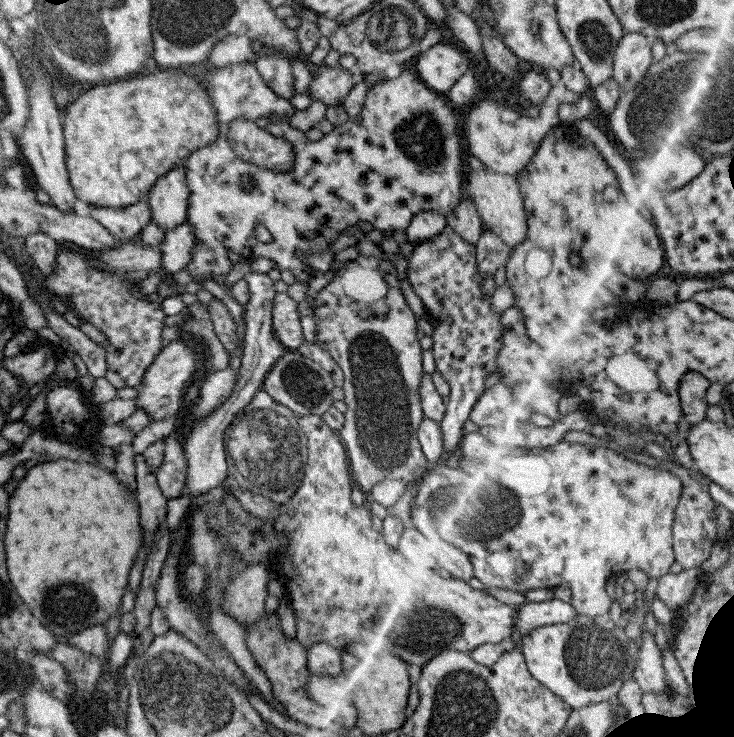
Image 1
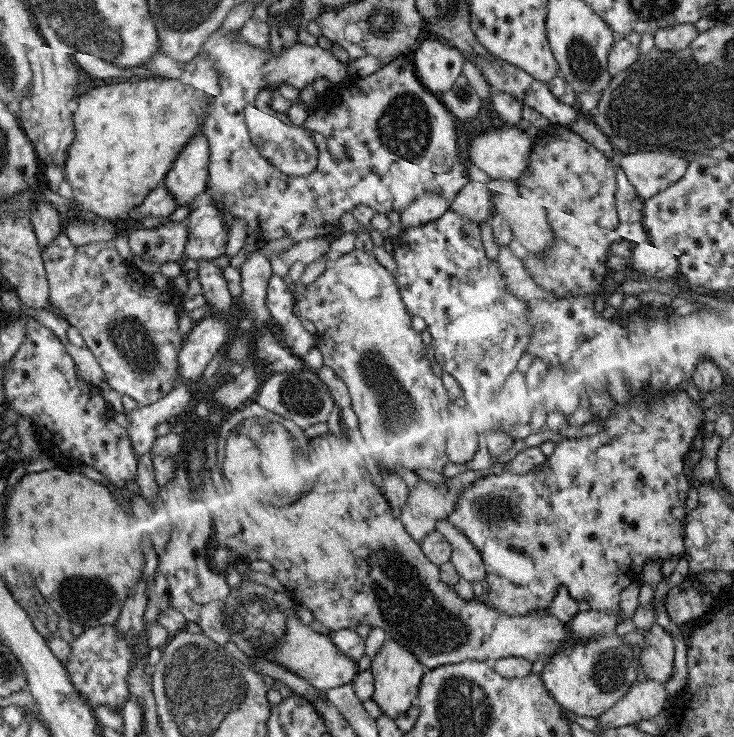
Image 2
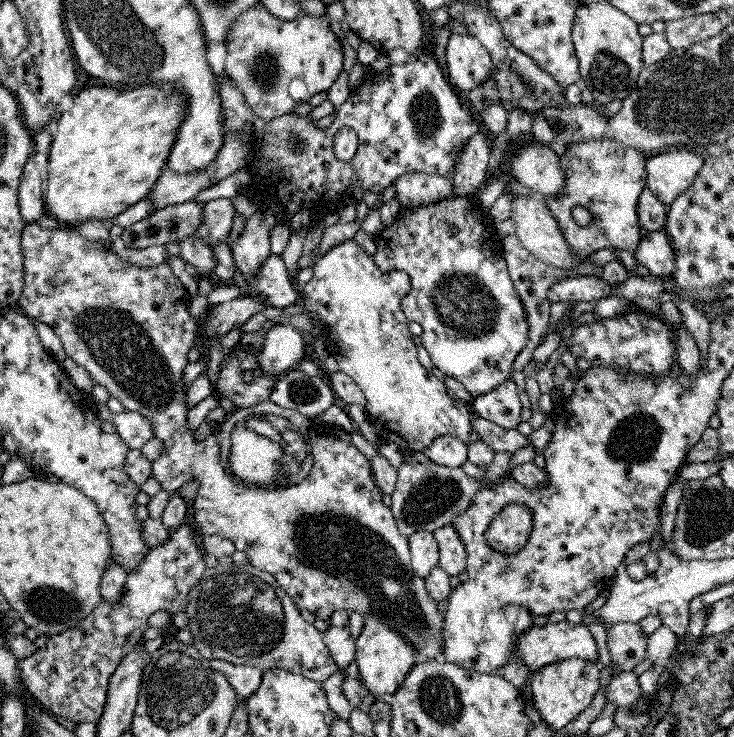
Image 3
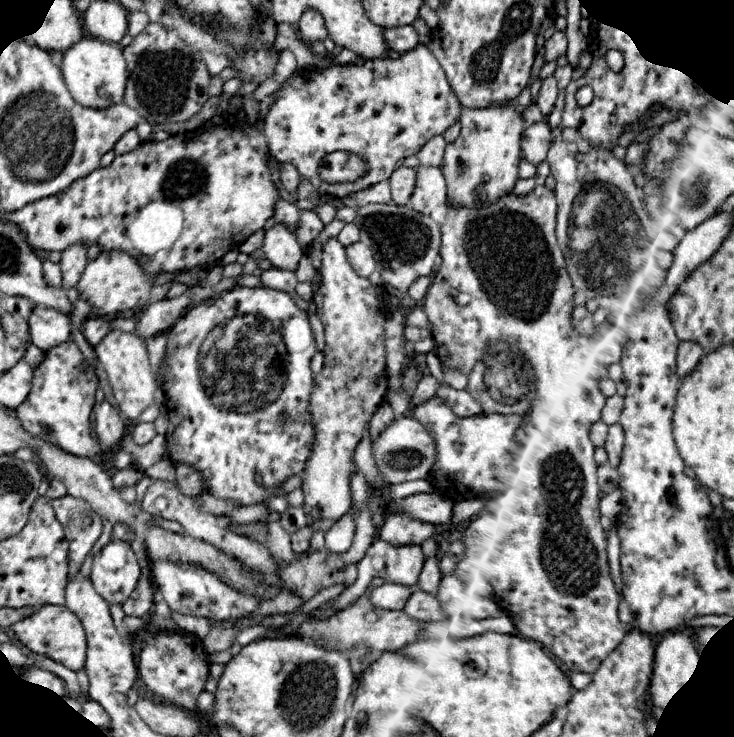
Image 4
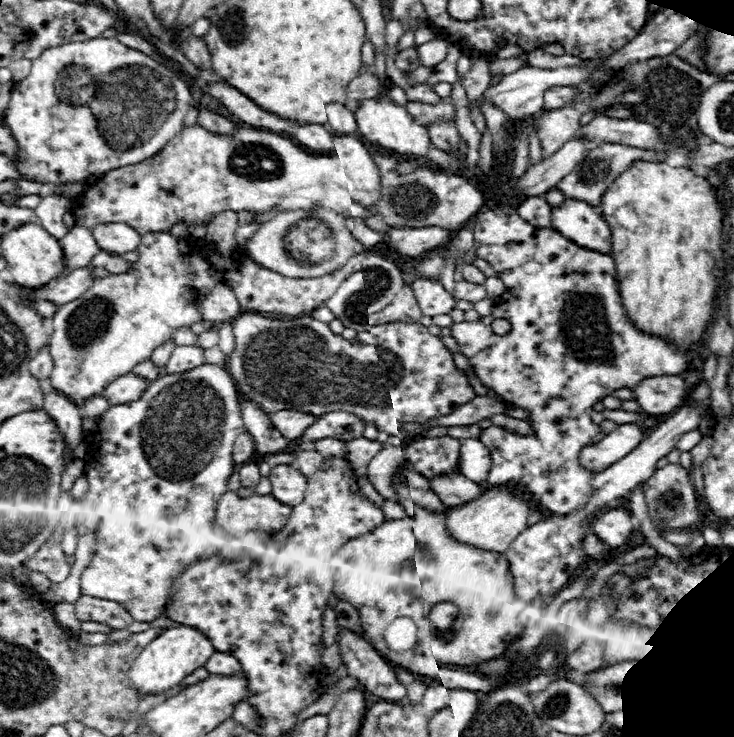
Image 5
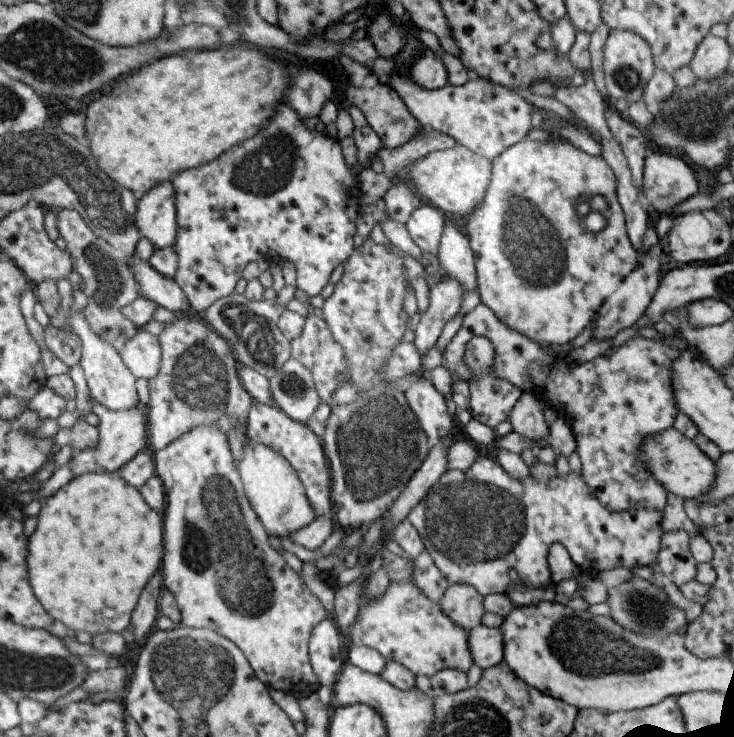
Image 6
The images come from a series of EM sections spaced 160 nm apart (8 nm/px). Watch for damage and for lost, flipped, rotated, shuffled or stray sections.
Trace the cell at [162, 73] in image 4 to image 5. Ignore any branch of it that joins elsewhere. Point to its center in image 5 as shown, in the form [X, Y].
[89, 608]

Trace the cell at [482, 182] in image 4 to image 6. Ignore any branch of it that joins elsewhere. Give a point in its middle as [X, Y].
[356, 732]

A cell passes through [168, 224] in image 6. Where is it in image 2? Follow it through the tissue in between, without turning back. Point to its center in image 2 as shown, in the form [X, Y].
[188, 179]

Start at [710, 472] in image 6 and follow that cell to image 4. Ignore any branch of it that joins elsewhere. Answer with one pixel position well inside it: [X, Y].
[95, 70]

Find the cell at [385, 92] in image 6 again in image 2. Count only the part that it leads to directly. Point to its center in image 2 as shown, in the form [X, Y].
[242, 70]

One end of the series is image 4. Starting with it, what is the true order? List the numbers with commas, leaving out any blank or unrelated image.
4, 3, 2, 1, 5, 6

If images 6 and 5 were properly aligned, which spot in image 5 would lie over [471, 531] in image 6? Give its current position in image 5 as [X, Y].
[173, 418]

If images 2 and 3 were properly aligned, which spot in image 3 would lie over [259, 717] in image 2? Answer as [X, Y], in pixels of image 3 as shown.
[237, 710]

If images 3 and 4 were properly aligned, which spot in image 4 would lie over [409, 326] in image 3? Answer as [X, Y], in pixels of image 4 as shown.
[304, 375]

